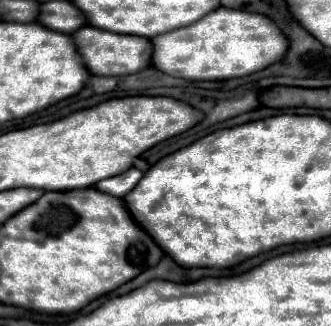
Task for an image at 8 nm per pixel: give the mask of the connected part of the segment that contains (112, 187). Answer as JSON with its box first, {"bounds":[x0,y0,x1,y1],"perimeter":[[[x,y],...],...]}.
{"bounds":[96,168,144,198],"perimeter":[[[130,168],[130,170],[122,172],[120,176],[112,176],[112,178],[108,178],[108,180],[102,180],[100,184],[96,184],[96,188],[98,188],[100,192],[106,192],[106,194],[112,194],[112,196],[122,198],[122,196],[126,196],[126,194],[140,182],[142,176],[144,176],[142,170]]]}

